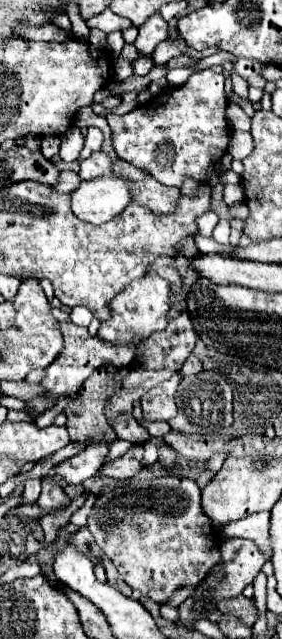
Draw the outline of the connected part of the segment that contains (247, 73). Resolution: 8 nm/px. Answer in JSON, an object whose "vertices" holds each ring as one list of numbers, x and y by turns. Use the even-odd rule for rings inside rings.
{"vertices":[[235,57,233,59,233,71,241,75,251,87,263,89,266,80,263,79,263,63,257,59,247,59,247,57]]}

